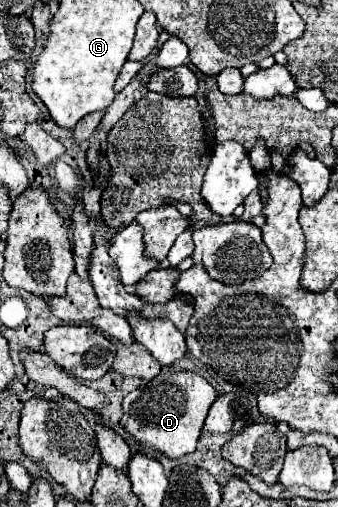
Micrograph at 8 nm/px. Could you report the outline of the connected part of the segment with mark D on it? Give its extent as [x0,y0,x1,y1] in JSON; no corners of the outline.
[120,371,216,459]

